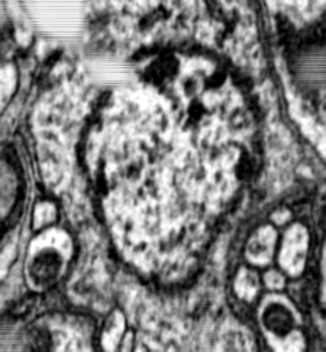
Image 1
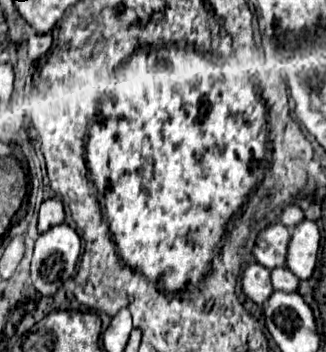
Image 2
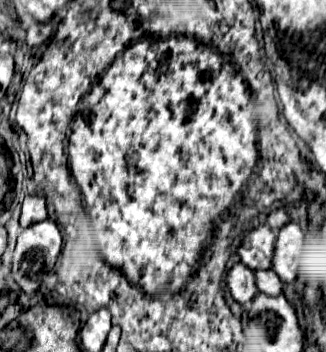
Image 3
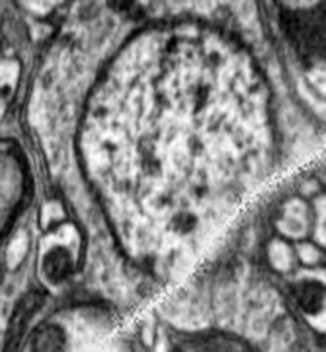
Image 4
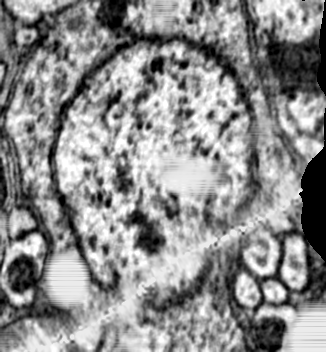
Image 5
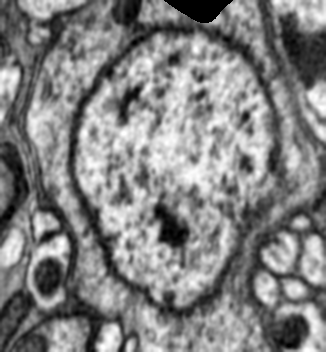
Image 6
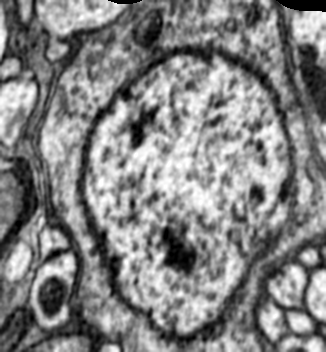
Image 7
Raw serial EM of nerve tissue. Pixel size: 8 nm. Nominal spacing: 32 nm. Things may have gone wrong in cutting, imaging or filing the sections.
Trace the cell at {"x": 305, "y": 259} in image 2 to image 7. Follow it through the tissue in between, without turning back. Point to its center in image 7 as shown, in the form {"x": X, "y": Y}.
{"x": 325, "y": 303}

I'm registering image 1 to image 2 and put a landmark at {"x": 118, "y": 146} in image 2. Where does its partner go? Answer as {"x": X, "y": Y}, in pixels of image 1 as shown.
{"x": 112, "y": 147}

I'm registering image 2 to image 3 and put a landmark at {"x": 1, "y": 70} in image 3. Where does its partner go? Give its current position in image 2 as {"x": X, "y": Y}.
{"x": 2, "y": 80}

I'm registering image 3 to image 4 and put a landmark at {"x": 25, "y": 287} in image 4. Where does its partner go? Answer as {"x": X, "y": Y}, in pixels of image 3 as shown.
{"x": 0, "y": 285}

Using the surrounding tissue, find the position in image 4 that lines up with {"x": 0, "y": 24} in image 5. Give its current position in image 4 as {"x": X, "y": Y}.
{"x": 12, "y": 20}

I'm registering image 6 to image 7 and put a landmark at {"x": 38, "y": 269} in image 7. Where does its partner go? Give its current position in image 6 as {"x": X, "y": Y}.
{"x": 33, "y": 253}

